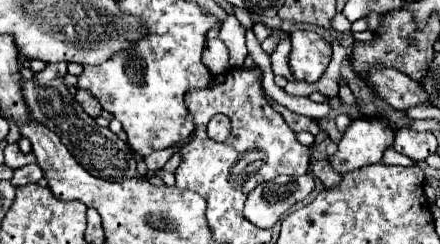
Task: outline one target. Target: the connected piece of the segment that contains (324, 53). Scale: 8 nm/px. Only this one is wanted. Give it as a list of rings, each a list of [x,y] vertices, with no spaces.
[[[295,30],[291,34],[291,44],[291,74],[297,80],[317,82],[331,62],[331,44],[317,32],[309,30]]]

